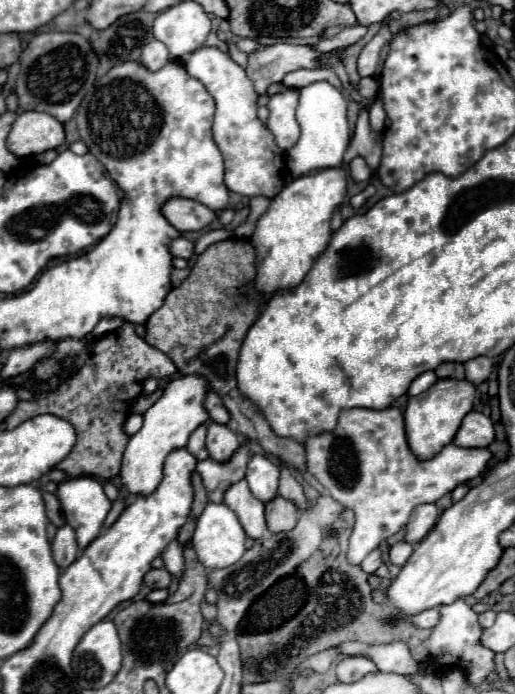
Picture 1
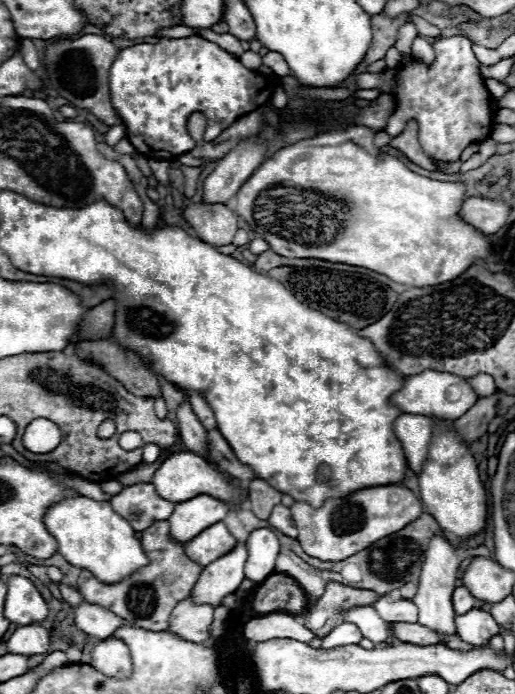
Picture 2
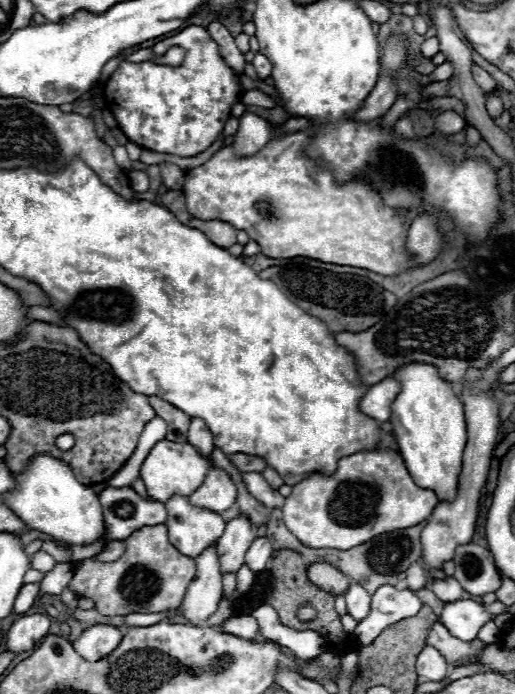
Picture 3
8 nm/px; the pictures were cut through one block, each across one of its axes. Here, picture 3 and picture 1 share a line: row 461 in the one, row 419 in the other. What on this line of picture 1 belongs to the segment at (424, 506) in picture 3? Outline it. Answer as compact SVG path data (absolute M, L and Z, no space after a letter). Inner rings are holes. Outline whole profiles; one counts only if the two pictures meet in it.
M396 408L346 410L340 414L336 430L308 438L304 448L308 472L316 476L334 500L352 508L356 514L346 552L348 562L354 566L376 550L380 540L402 530L418 504L436 502L458 484L482 476L492 460L488 448L460 448L456 444L444 446L432 460L416 460L406 444L402 412Z

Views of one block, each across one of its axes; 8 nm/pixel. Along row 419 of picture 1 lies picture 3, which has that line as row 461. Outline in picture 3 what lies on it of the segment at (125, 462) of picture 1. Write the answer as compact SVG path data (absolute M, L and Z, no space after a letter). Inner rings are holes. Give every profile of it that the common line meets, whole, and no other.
M160 440L146 456L140 470L140 478L144 480L150 498L158 502L168 502L172 496L190 496L194 490L198 490L198 486L202 486L206 478L208 466L208 458L202 458L198 450L194 450L194 446L190 446L188 442L178 444L170 440Z

